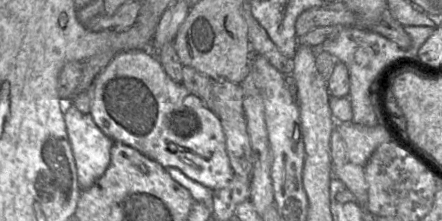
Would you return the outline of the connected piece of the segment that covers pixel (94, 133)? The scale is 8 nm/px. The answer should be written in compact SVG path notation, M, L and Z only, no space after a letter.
M64 101L64 121L74 156L81 190L90 188L106 171L114 143L95 124L90 113L81 113L71 101Z

